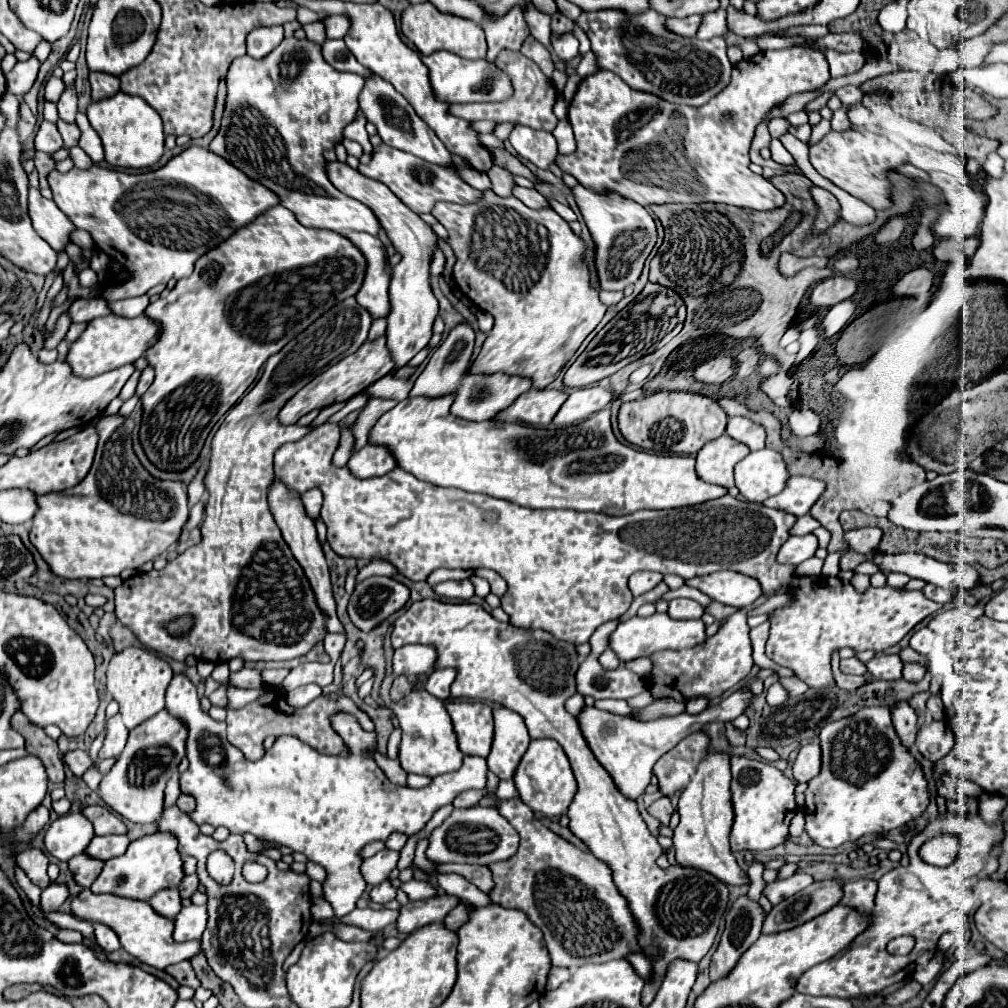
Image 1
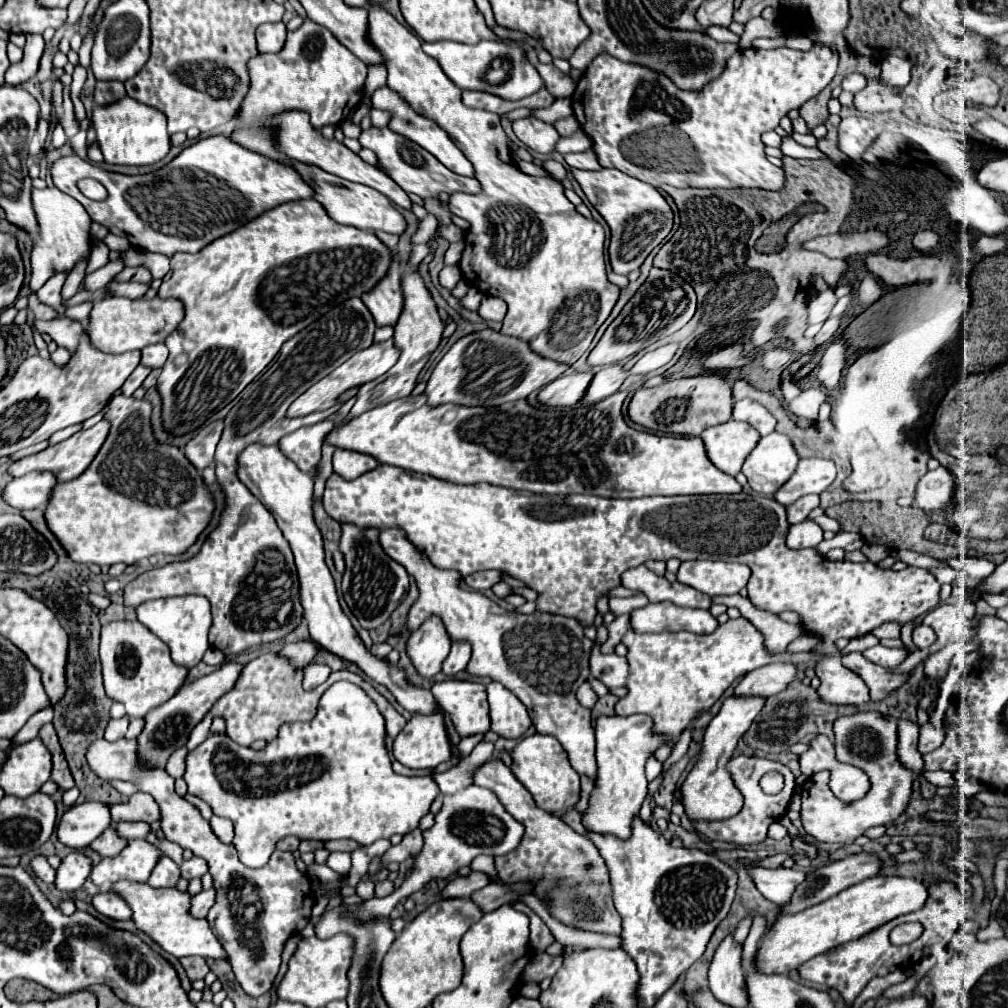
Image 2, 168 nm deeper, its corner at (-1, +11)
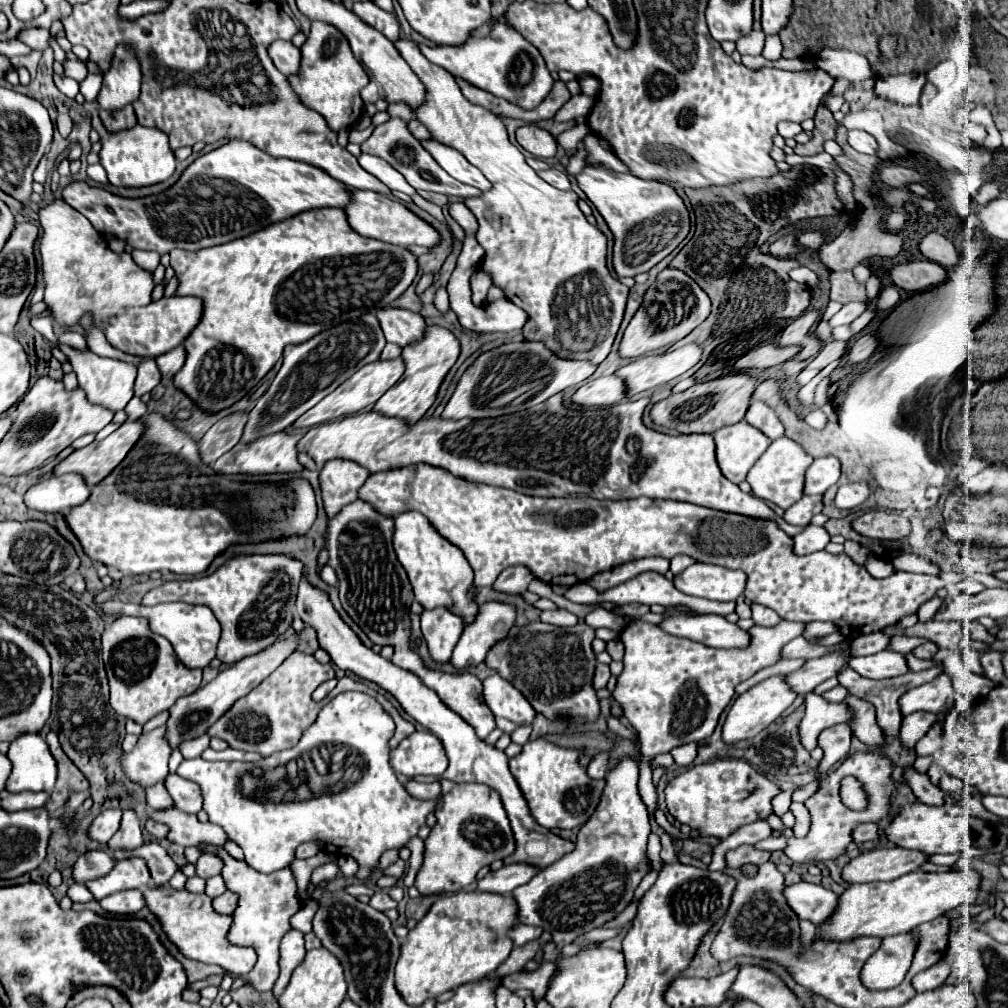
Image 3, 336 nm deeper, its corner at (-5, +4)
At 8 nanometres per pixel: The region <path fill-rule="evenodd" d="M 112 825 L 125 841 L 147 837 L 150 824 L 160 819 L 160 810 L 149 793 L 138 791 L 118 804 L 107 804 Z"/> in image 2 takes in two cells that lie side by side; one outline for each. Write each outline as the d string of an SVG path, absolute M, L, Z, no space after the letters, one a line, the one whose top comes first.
M138 791L118 804L107 804L112 825L121 821L154 823L160 819L160 810L149 793Z
M121 821L119 823L115 823L114 826L119 838L122 838L127 842L147 837L146 835L148 835L151 829L148 823L136 821Z

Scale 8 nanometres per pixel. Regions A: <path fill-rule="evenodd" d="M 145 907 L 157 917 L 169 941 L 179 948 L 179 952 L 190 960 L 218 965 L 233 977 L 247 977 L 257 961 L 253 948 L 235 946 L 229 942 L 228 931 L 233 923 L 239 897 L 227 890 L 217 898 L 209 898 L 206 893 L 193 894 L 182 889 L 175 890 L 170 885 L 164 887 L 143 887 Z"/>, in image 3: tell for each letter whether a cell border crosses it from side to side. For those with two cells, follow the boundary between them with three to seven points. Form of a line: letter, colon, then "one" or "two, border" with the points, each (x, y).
A: two, border (213, 899), (211, 906), (217, 912), (232, 915)

